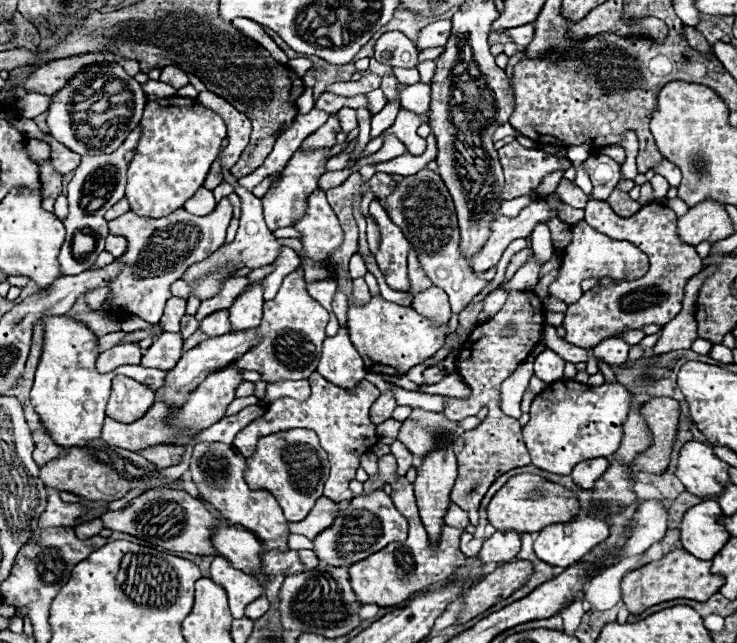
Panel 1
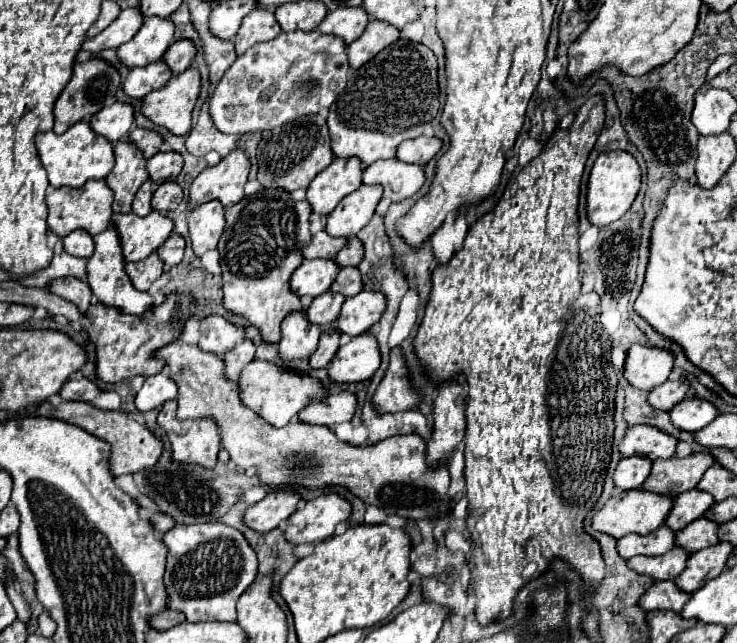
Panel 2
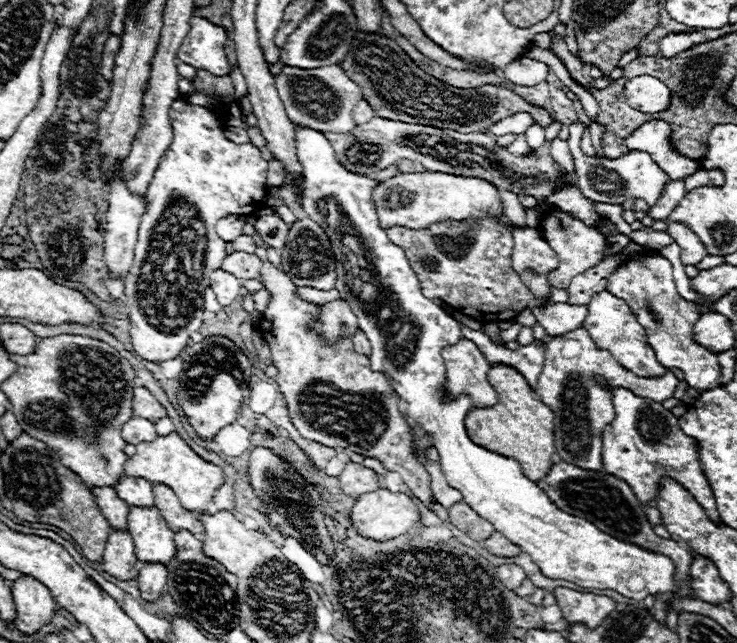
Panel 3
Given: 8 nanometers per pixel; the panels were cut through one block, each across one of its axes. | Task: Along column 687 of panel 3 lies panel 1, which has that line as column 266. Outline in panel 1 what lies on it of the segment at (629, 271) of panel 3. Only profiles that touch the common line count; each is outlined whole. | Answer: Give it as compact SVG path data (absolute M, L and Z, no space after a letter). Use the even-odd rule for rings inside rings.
M300 264L298 270L290 272L282 280L278 294L272 300L264 302L264 318L262 324L256 328L260 342L234 364L242 370L260 372L262 380L268 384L276 380L304 380L312 372L316 372L316 366L320 362L322 342L326 338L326 324L328 312L308 294L304 266Z

